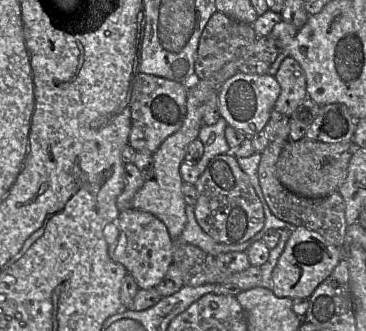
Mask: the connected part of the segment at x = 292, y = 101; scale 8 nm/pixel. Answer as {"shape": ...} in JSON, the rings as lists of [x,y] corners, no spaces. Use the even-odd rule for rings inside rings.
{"shape":[[[286,56],[274,77],[280,85],[280,94],[273,109],[290,117],[308,97],[305,73],[294,58]]]}

